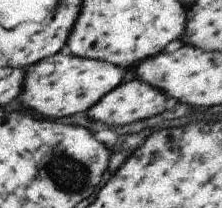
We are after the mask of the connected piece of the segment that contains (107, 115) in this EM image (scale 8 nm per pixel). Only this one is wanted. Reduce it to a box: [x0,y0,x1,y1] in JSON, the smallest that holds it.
[87,77,172,125]

